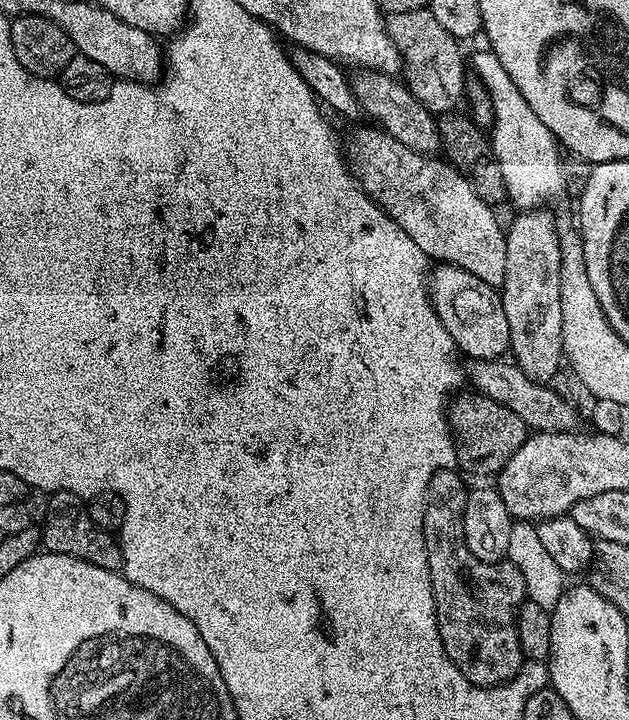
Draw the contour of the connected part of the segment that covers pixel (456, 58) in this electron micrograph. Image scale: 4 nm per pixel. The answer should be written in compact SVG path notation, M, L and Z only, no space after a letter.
M427 7L387 13L384 25L400 51L402 80L412 96L433 114L459 109L466 96L466 52L464 56L461 41L453 38Z

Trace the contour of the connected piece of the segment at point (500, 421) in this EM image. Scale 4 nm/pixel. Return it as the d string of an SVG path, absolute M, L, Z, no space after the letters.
M468 390L465 396L459 396L447 405L448 425L452 427L452 438L456 442L459 467L469 477L495 477L506 466L506 462L514 458L518 446L522 446L522 442L528 439L530 429L524 425L522 418L518 418L518 414L514 414L514 410L506 410L506 406L480 395L475 390Z

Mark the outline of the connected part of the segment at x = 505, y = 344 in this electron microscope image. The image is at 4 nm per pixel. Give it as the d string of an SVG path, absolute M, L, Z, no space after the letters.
M437 263L430 272L428 294L432 301L432 308L438 314L442 326L446 326L446 334L450 334L453 345L461 353L464 351L468 360L498 360L509 355L512 347L510 322L506 322L506 310L502 306L500 292L497 289L482 282L482 278L474 278L474 274L470 274L458 266Z

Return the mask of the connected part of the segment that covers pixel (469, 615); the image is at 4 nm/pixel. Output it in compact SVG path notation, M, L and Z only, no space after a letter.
M456 470L435 472L428 483L428 491L424 494L422 534L426 542L430 586L434 590L438 634L450 662L454 662L454 666L458 666L458 670L462 670L464 677L474 686L497 688L515 678L525 663L522 646L518 646L516 615L528 595L528 587L518 565L511 562L487 564L470 554L464 537L464 511L470 488L469 485L464 485L463 479L465 477Z

